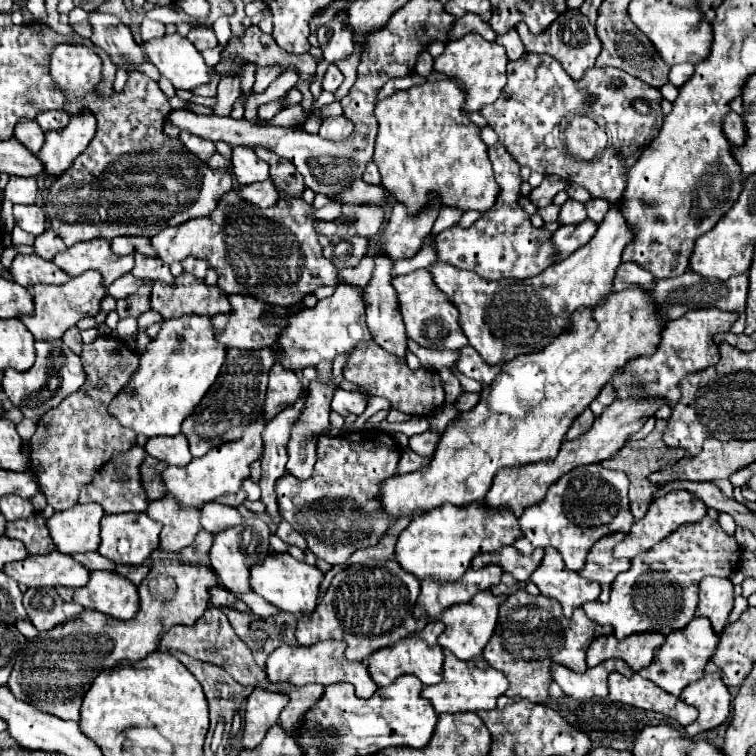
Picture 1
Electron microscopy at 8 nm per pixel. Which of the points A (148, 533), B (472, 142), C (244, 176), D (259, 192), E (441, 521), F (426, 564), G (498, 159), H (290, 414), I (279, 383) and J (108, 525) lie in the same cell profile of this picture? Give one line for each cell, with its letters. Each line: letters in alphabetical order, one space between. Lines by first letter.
A J
B
C
D
E F
G
H
I

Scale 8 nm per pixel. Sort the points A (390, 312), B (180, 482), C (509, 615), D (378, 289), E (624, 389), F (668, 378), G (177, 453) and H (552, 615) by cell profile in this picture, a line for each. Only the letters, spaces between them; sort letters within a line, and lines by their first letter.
A D
B
C H
E F
G

